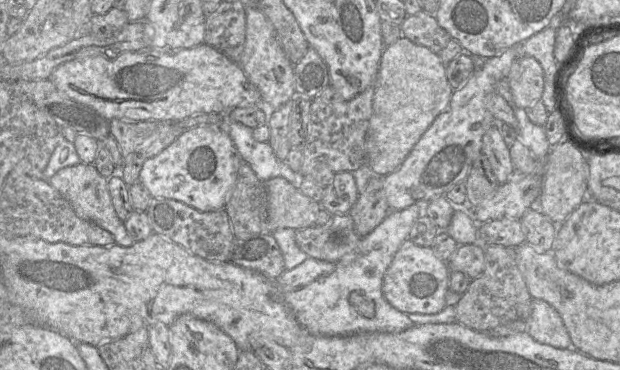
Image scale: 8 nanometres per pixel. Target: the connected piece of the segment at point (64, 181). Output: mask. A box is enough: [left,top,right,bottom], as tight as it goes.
[49,162,135,247]

